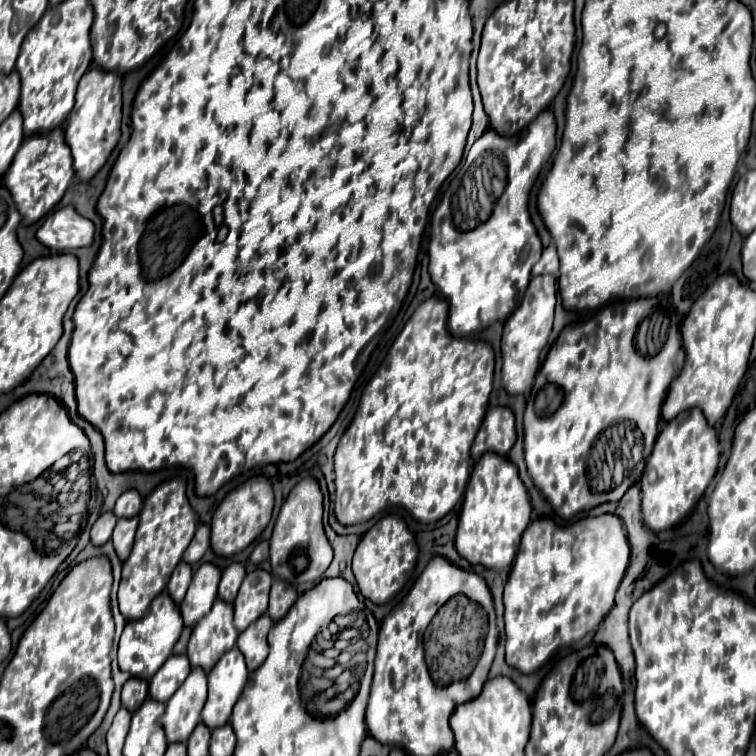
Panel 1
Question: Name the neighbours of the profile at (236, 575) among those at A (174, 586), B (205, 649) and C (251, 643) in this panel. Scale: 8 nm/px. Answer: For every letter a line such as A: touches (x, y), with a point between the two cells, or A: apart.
A: apart
B: touches (225, 600)
C: apart

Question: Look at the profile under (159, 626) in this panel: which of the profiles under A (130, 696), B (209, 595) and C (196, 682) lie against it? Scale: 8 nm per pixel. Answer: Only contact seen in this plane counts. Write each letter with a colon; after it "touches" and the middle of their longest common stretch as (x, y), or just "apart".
A: touches (139, 677)
B: touches (181, 614)
C: apart

